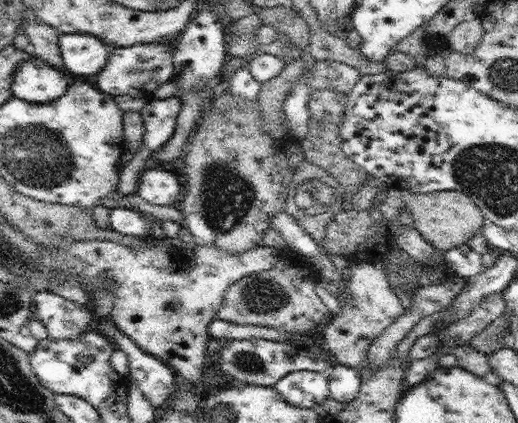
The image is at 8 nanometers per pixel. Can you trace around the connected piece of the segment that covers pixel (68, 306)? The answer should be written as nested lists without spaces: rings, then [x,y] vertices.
[[[46,290],[38,292],[33,301],[35,318],[46,327],[48,337],[52,340],[62,340],[63,338],[72,340],[73,338],[78,338],[92,326],[94,314],[90,312],[90,309],[86,305],[76,304],[76,302],[72,302]]]

